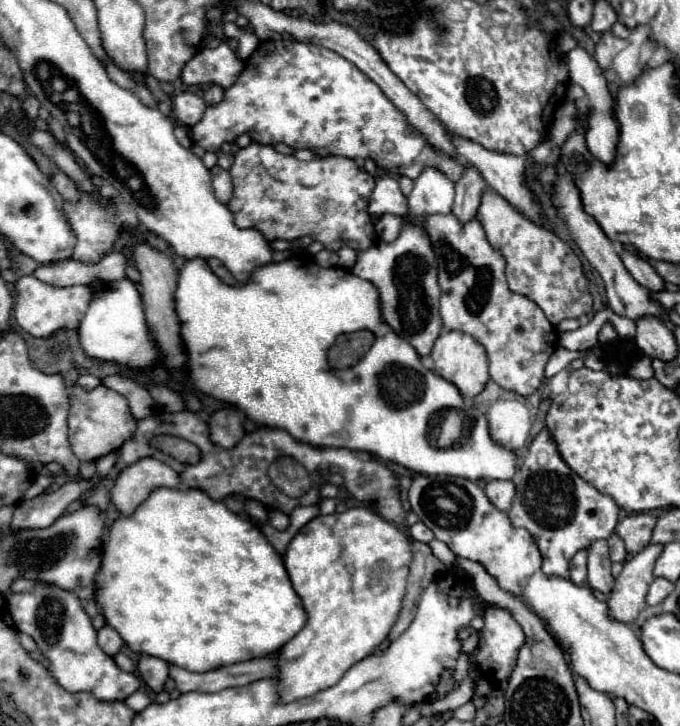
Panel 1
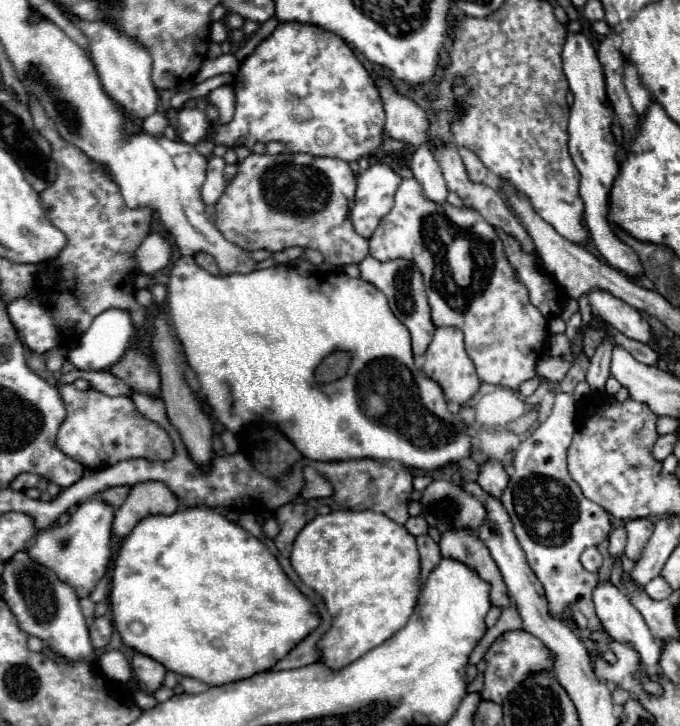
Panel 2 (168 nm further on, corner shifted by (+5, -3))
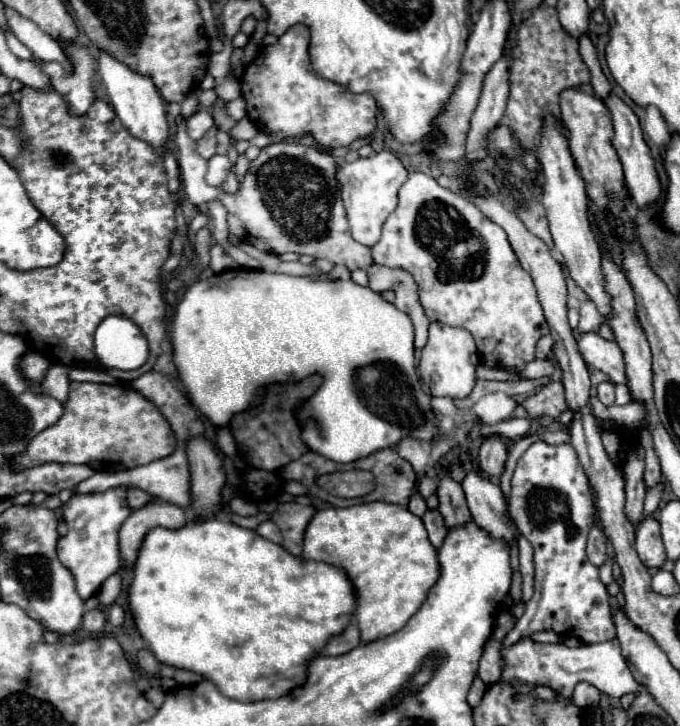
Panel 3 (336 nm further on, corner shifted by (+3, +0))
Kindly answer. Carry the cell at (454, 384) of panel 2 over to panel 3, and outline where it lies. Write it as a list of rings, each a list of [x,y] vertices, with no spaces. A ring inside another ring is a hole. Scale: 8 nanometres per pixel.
[[[430,323],[430,337],[428,337],[426,347],[422,349],[420,365],[418,365],[420,377],[422,377],[424,385],[428,387],[430,395],[434,395],[434,397],[448,395],[452,399],[468,397],[476,383],[478,361],[480,361],[480,357],[478,357],[474,339],[466,329],[450,327],[444,323]]]

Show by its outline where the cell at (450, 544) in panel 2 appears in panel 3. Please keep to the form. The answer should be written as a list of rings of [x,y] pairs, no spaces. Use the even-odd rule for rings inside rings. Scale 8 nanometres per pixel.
[[[440,471],[438,473],[438,489],[436,495],[440,499],[438,511],[442,513],[446,527],[454,527],[454,525],[462,525],[470,519],[470,511],[466,505],[466,497],[464,491],[460,487],[460,483],[456,483],[448,471]]]

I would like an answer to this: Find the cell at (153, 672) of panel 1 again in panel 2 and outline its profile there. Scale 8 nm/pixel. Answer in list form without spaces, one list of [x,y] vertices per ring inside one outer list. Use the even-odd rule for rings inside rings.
[[[134,654],[132,658],[132,670],[134,670],[134,678],[146,688],[146,692],[156,692],[162,686],[166,668],[162,664],[158,664],[156,660],[144,656],[144,654]]]

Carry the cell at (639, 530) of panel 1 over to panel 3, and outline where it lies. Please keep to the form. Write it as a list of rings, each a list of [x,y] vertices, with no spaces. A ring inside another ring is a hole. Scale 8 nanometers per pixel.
[[[646,517],[636,531],[636,551],[642,563],[650,569],[660,569],[664,561],[664,543],[660,541],[660,523],[654,517]]]

